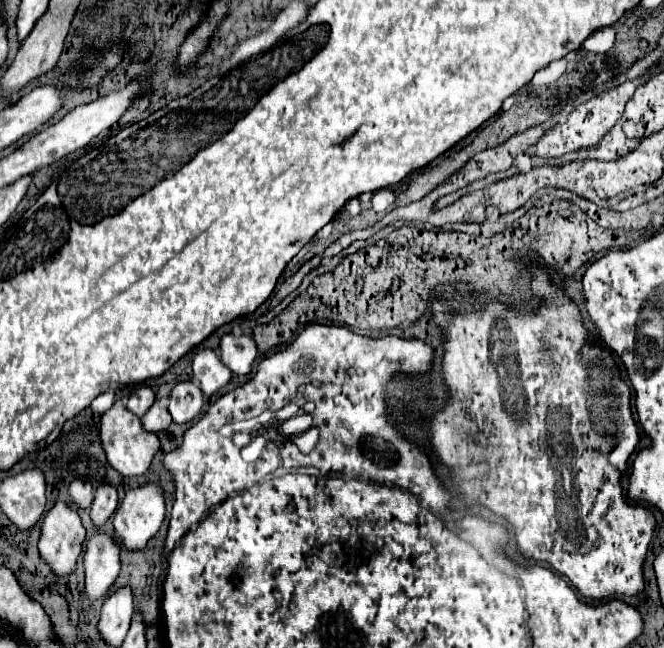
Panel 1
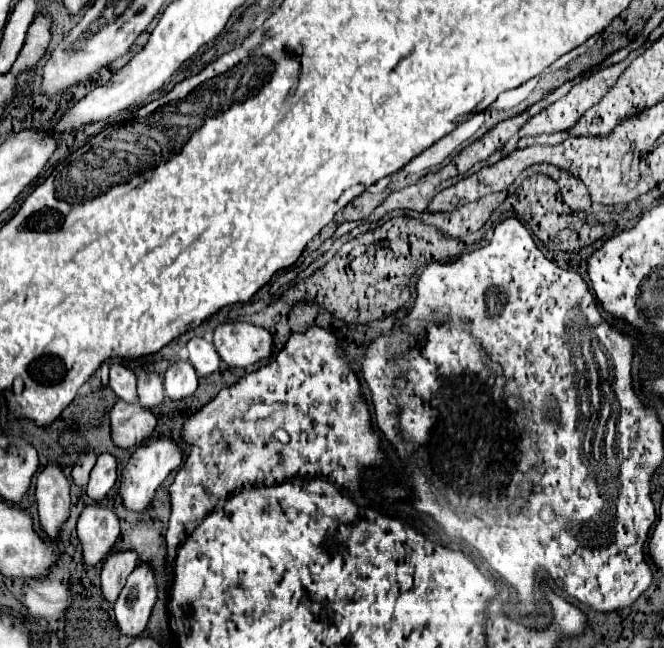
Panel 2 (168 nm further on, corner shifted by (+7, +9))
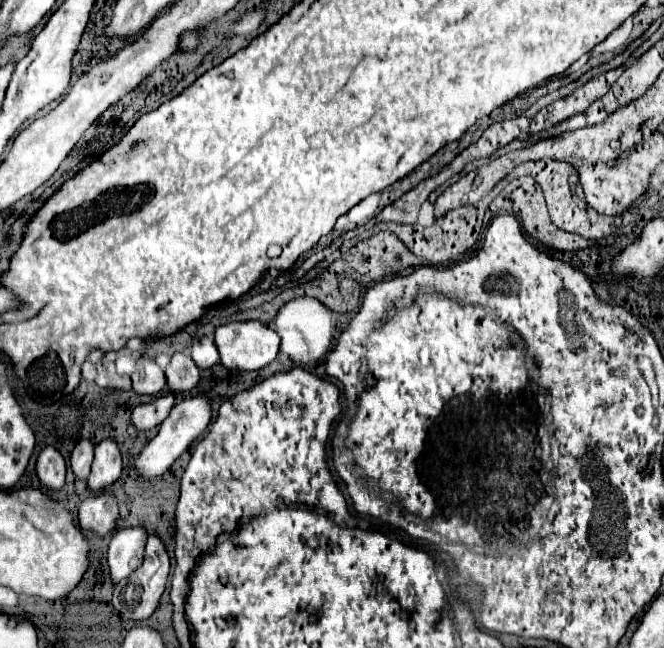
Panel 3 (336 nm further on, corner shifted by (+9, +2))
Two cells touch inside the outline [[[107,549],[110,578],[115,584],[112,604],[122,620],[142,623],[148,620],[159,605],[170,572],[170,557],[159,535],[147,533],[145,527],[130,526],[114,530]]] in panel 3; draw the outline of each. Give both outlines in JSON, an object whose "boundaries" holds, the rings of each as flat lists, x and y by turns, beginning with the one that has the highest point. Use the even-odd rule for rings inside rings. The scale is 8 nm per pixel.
{"boundaries":[[[141,525,114,530,110,535,112,539,107,549,107,562,114,584,141,567,148,535,145,527]],[[149,534,141,567,136,568,136,571,115,584,112,604,122,620,127,620,129,623,142,623,154,614,167,585,170,564,170,557,162,538,159,535]]]}

